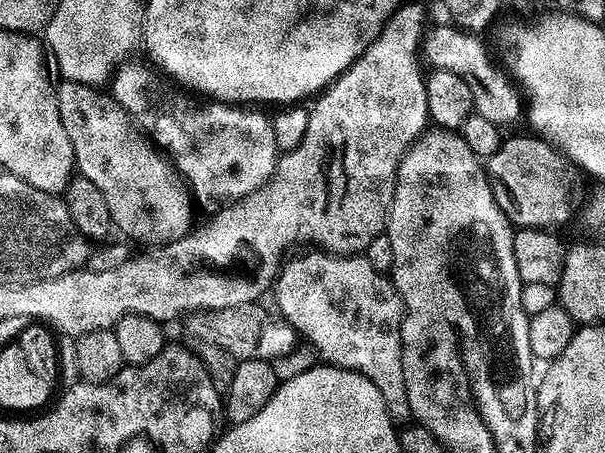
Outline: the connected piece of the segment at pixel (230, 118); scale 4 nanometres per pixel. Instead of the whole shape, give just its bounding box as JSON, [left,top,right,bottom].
[108,60,280,204]

